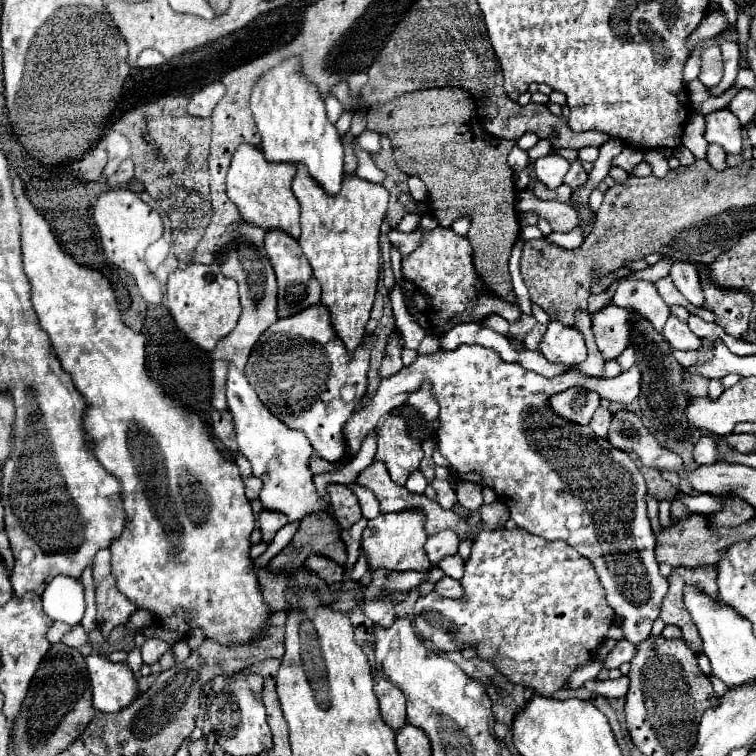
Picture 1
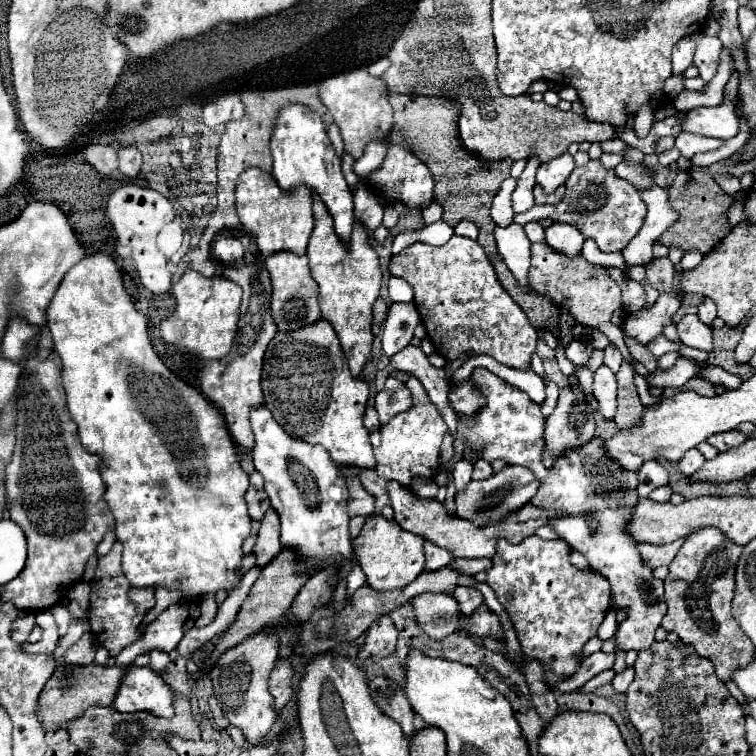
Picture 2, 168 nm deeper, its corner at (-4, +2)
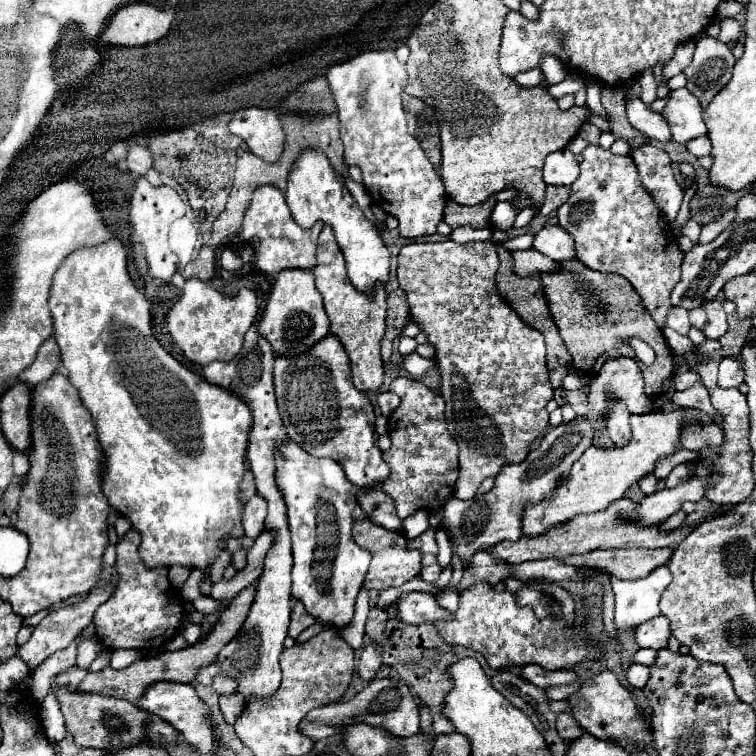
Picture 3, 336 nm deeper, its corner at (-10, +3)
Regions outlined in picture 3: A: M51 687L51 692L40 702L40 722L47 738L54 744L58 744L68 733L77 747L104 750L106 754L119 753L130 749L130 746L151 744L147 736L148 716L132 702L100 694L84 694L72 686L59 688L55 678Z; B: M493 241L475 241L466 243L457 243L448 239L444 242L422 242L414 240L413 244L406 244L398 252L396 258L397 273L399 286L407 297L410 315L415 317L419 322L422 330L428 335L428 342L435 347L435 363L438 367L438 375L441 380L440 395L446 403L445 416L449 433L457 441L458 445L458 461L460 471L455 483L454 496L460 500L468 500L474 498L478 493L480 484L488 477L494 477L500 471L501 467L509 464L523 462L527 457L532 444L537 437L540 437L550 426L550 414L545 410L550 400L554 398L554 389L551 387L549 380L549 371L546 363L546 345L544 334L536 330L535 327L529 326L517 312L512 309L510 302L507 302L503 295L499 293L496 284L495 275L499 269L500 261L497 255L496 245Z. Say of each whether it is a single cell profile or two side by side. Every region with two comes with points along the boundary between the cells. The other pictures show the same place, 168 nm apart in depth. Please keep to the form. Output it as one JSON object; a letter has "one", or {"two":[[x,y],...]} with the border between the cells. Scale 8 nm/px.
{"A":{"two":[[52,689],[58,700],[67,733]]},"B":"one"}

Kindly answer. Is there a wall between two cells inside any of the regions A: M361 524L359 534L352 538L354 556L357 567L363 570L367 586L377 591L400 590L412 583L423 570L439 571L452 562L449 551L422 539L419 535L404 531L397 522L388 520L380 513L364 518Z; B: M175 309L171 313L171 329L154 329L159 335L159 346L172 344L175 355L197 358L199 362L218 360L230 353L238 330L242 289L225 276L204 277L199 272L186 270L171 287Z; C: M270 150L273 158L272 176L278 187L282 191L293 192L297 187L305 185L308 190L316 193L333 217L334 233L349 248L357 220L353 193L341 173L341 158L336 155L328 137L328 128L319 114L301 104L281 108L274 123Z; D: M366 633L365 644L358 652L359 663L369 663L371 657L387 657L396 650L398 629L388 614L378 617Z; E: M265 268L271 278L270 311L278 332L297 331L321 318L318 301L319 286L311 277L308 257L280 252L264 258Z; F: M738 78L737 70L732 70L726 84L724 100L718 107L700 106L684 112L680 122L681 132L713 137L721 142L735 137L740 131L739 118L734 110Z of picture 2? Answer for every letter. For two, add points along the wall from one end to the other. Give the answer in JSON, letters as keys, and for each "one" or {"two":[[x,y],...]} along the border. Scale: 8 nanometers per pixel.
{"A":{"two":[[424,540],[424,555],[424,569]]},"B":"one","C":"one","D":"one","E":"one","F":"one"}

